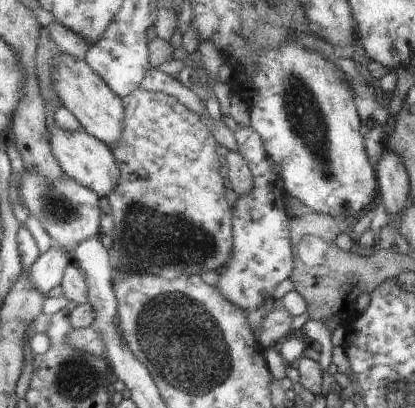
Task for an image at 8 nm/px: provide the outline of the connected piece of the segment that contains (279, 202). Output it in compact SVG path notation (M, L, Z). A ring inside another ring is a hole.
M236 125L234 133L236 144L243 158L249 163L251 172L253 172L253 192L249 196L238 196L233 207L233 260L227 266L223 266L218 271L219 278L215 286L229 302L237 304L241 310L246 313L256 308L265 308L267 311L274 302L273 290L277 286L281 286L285 280L290 279L294 269L295 249L292 246L292 218L287 214L287 206L285 202L289 197L289 193L285 190L285 184L281 180L281 176L273 170L273 166L268 162L269 154L265 147L264 139L261 134L251 126Z

